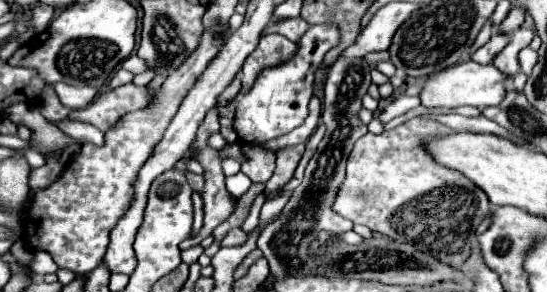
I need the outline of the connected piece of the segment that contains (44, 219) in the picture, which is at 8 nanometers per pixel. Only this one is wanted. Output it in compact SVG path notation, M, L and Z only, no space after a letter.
M204 31L198 49L186 59L186 65L182 65L178 73L166 77L146 109L120 117L118 123L104 133L102 147L84 143L54 185L28 195L30 207L26 209L24 233L32 249L50 253L60 269L70 269L76 275L86 275L102 263L110 243L110 231L134 201L134 183L140 167L152 155L180 103L220 47L222 41L218 41L214 33Z

